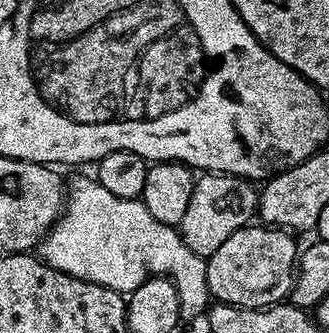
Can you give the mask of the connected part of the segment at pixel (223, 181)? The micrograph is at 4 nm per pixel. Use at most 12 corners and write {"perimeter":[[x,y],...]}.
{"perimeter":[[203,173],[177,230],[210,257],[256,218],[259,191]]}

